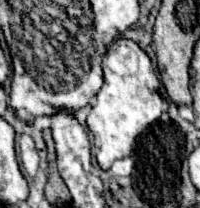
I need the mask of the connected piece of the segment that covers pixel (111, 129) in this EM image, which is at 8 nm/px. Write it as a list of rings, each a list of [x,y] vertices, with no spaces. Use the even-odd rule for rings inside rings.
[[[118,38],[106,52],[104,60],[104,86],[96,94],[96,104],[88,114],[88,128],[94,134],[96,160],[100,168],[108,170],[114,160],[126,158],[144,128],[160,119],[168,111],[168,102],[160,98],[160,80],[154,74],[148,54],[132,40]]]

